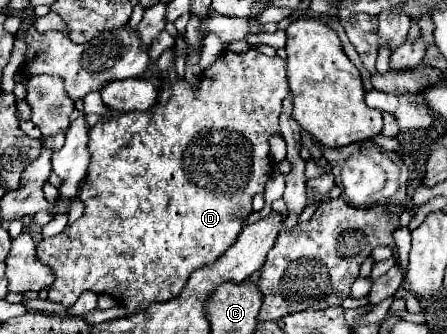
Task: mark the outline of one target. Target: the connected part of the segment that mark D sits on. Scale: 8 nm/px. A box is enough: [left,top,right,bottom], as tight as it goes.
[37,49,289,316]

